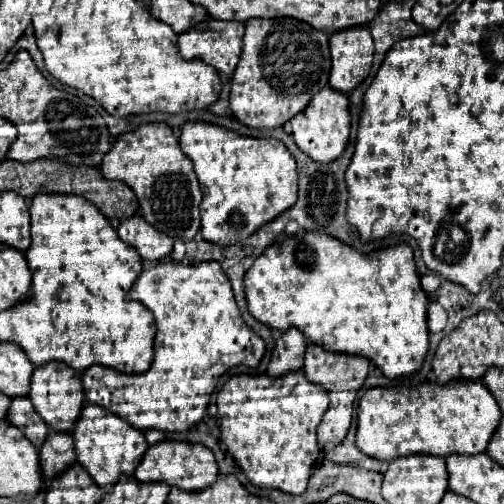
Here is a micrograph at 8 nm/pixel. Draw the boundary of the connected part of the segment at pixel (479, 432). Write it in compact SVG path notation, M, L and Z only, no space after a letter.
M451 379L445 385L423 381L413 387L369 387L357 407L357 435L355 445L369 457L391 461L401 455L427 453L447 457L451 453L483 453L487 443L499 425L501 411L495 397L483 387L481 381Z

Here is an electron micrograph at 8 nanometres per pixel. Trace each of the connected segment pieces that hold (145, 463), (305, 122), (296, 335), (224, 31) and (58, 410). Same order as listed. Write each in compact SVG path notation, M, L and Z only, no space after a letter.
M165 439L159 441L155 445L151 445L147 449L147 453L143 455L141 463L135 469L135 479L139 481L163 481L169 485L177 485L185 491L199 491L201 487L209 487L215 479L217 479L217 463L215 457L211 453L211 449L207 449L205 445L199 443L185 443L185 441L173 441L173 439Z
M329 85L323 87L319 93L315 93L309 105L291 119L291 127L293 127L293 139L297 147L303 153L307 153L311 159L319 163L329 163L337 159L349 141L349 127L351 127L349 97L341 91L335 91Z
M289 327L287 331L283 331L275 341L267 375L275 377L275 375L285 375L287 371L301 369L305 345L307 345L307 337L299 333L299 329Z
M207 19L195 23L189 31L179 33L177 47L185 59L203 57L205 63L225 75L233 75L235 63L239 61L243 23L239 21L217 21Z
M45 363L43 367L35 367L29 385L29 399L41 419L55 431L71 431L71 423L75 423L75 415L79 415L79 407L83 407L83 385L75 369L67 367L67 363Z

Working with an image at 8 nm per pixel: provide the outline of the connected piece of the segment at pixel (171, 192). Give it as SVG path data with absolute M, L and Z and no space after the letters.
M145 123L135 131L121 133L111 151L103 157L101 173L107 179L125 181L139 199L139 211L155 229L173 239L189 241L199 229L201 187L193 171L191 159L181 151L181 145L167 123Z

